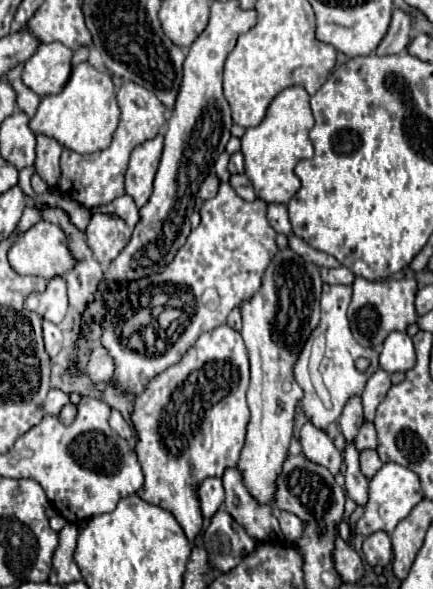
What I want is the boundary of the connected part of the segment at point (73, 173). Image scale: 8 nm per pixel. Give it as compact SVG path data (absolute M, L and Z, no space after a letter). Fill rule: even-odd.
M125 82L117 90L115 96L117 96L117 104L121 110L121 118L119 118L119 126L113 134L109 148L105 148L101 152L93 152L93 154L77 154L69 148L63 148L63 154L61 154L59 190L63 196L77 200L85 208L105 206L111 200L125 194L125 172L127 172L131 150L135 146L143 144L145 140L155 138L161 132L163 122L167 120L165 106L161 104L161 100L151 90L147 90L135 82Z

